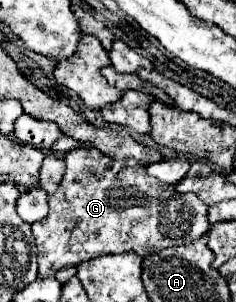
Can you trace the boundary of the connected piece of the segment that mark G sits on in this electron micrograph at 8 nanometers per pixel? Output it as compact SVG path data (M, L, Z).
M87 145L65 153L65 165L63 181L49 197L49 215L31 225L39 249L39 279L107 253L133 251L147 257L165 247L187 245L209 231L207 207L193 193L177 193L149 177L141 161L117 161Z

